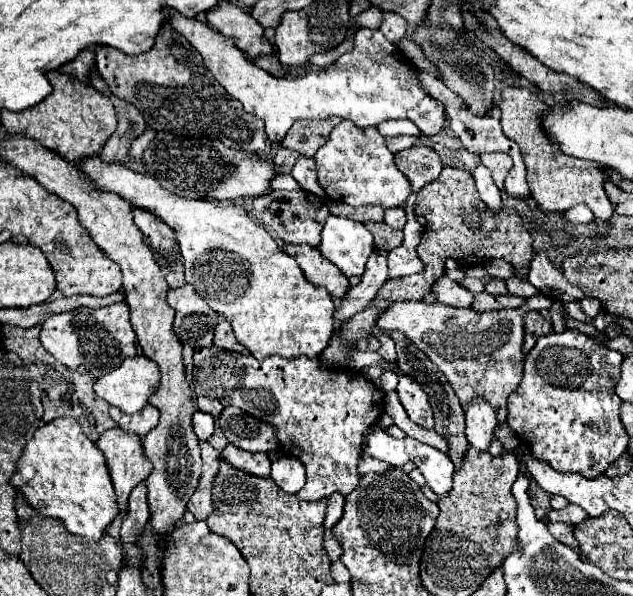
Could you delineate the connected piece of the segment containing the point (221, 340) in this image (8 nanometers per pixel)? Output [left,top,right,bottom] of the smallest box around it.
[213,320,249,354]

